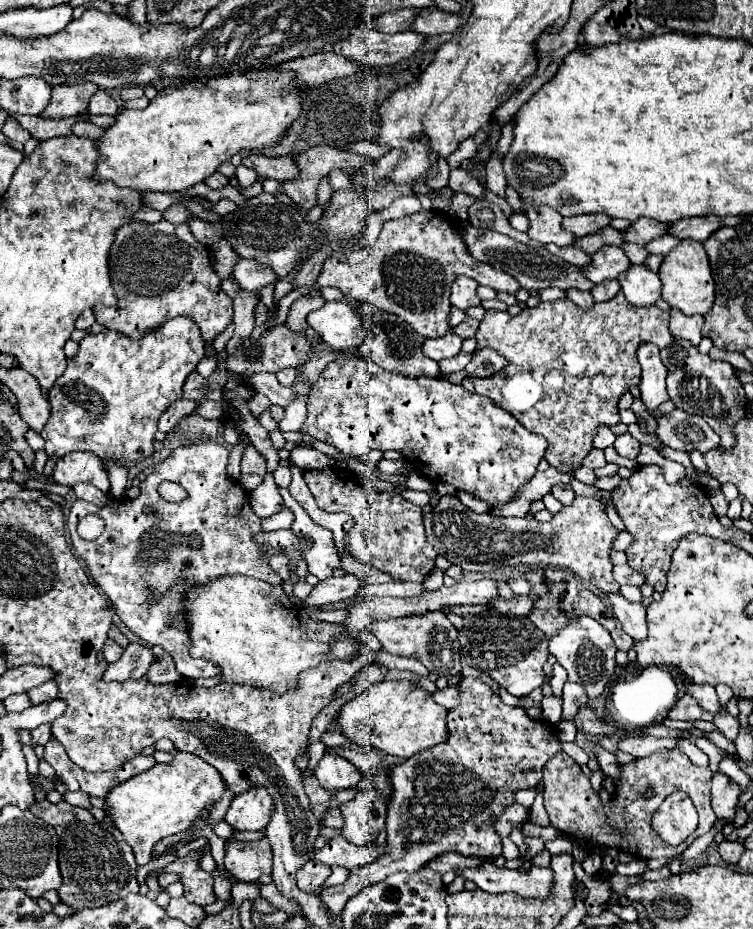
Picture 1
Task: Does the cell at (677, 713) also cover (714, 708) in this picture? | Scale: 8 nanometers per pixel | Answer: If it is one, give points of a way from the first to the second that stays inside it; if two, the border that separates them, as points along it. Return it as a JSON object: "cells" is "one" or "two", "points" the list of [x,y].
{"cells":"two","points":[[683,692],[690,694],[690,696],[693,696],[696,699],[696,702],[698,702],[698,704],[706,712],[709,712],[713,716]]}

